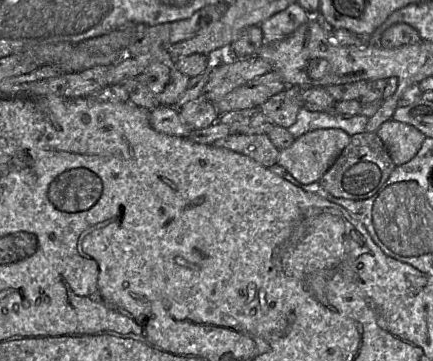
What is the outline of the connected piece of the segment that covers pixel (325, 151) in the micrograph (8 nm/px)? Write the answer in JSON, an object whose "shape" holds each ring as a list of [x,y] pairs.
{"shape":[[[339,128],[317,129],[280,150],[278,164],[303,184],[318,182],[332,167],[351,137]]]}

